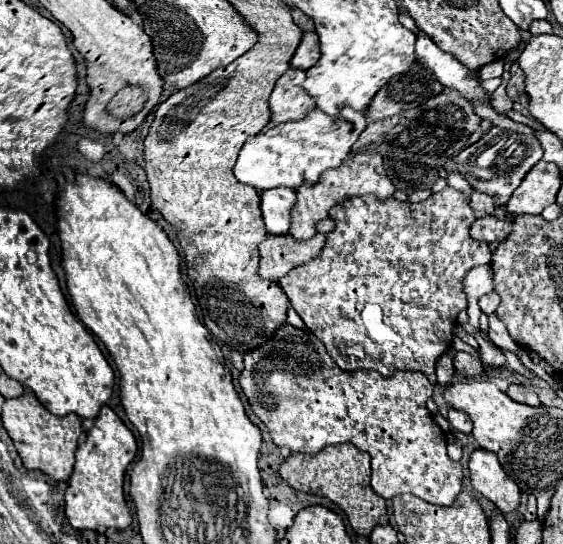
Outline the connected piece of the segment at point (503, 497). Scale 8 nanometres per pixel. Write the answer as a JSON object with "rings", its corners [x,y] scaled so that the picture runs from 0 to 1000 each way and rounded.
{"rings":[[[845,825],[835,836],[835,881],[838,895],[870,917],[892,943],[909,943],[924,928],[920,892],[895,869],[885,840],[870,829]]]}

